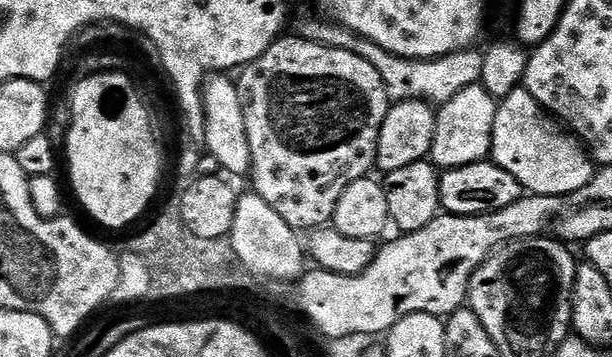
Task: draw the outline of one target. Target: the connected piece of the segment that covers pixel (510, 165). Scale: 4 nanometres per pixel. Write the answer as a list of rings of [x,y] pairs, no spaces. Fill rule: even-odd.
[[[523,86],[515,88],[505,100],[499,101],[494,118],[490,156],[499,168],[514,174],[521,189],[527,190],[533,196],[571,197],[573,192],[582,190],[582,186],[590,182],[594,171],[594,161],[588,149],[567,128],[545,112],[544,107]]]

